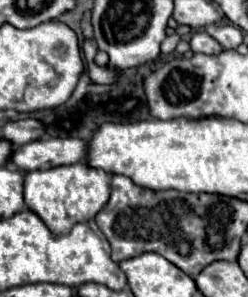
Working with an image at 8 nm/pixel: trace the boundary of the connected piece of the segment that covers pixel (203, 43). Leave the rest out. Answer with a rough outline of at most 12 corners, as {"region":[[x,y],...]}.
{"region":[[206,31],[192,33],[190,49],[194,53],[216,55],[222,45]]}

